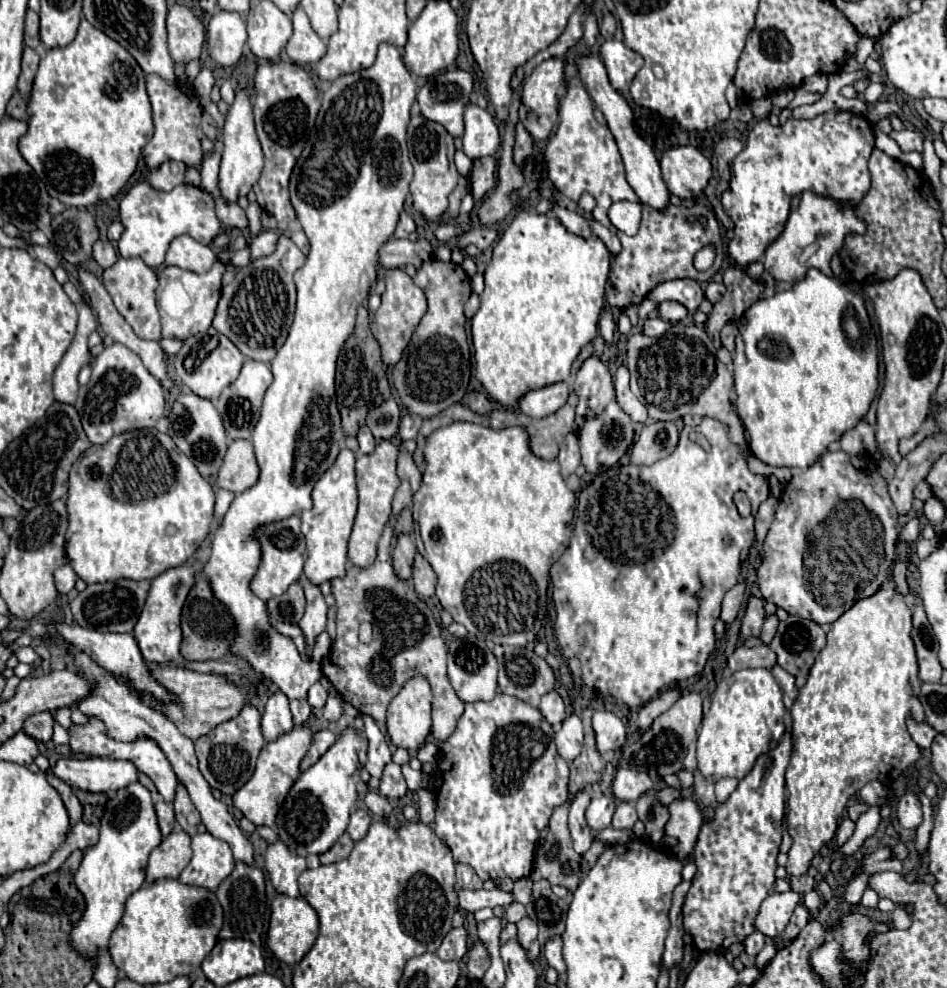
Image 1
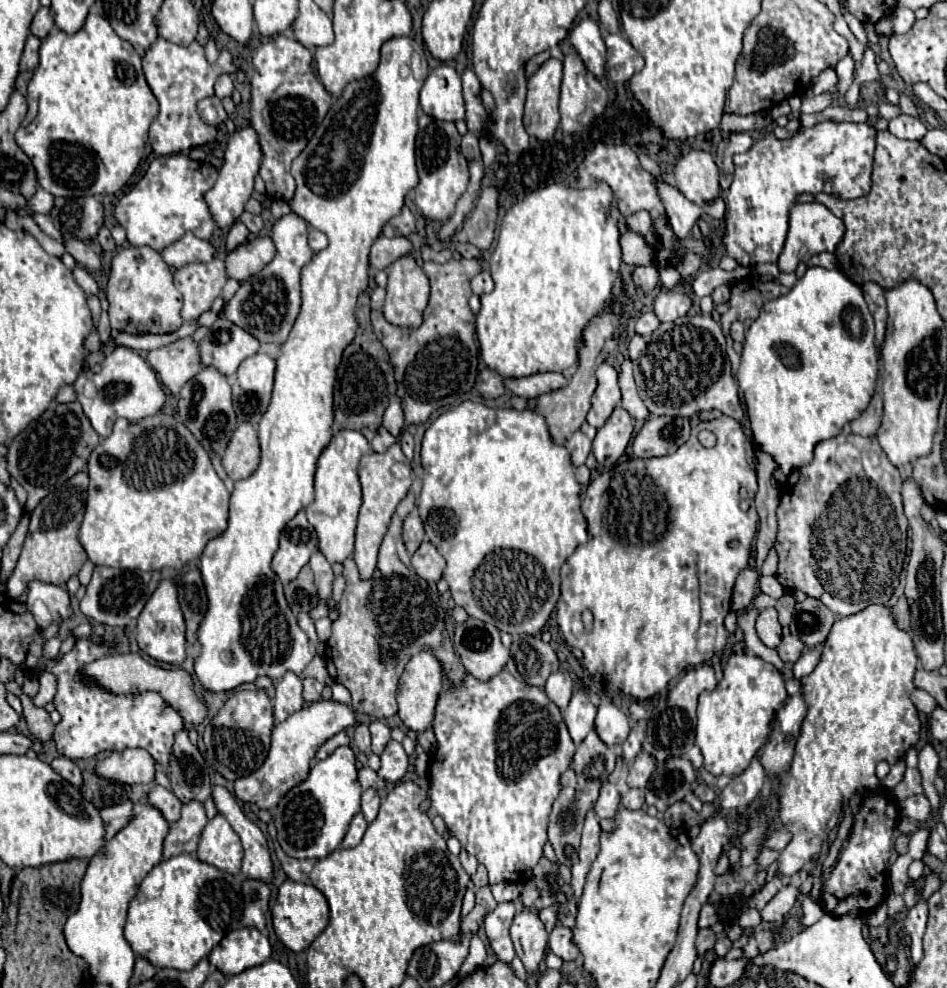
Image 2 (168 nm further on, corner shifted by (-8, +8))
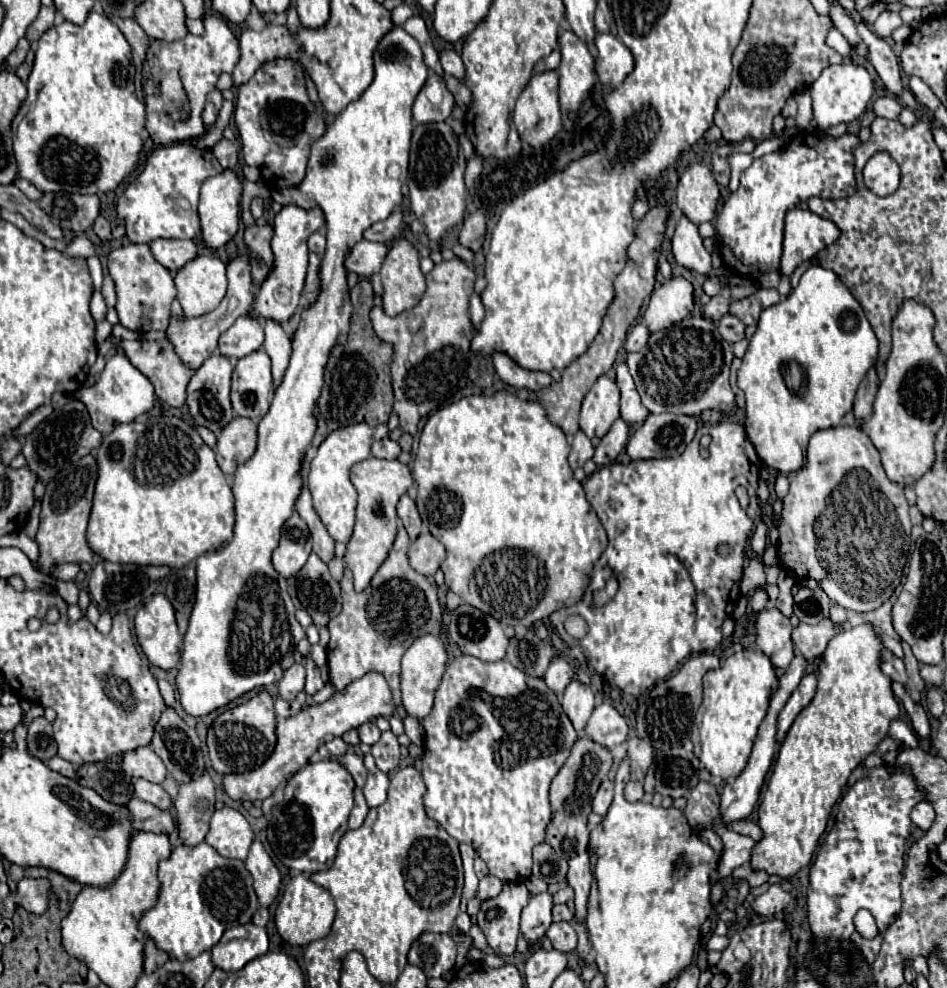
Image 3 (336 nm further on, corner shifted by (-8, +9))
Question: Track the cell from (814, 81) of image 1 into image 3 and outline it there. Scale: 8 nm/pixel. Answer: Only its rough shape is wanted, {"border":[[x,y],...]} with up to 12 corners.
{"border":[[853,63],[827,67],[809,87],[813,129],[861,117],[871,75]]}

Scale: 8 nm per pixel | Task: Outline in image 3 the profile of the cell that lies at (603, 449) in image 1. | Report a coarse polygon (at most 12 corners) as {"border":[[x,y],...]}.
{"border":[[623,419],[611,425],[597,445],[593,461],[613,463],[625,449],[629,427]]}

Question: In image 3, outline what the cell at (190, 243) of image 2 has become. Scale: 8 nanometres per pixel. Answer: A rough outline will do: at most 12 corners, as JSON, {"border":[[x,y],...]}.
{"border":[[155,239],[153,257],[171,273],[197,257],[191,239]]}

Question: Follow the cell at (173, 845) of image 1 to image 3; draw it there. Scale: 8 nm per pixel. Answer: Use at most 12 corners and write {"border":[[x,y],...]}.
{"border":[[209,773],[179,785],[181,843],[199,845],[215,811]]}

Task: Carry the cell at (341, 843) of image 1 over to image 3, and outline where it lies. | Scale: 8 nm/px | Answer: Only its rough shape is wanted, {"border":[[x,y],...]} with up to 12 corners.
{"border":[[355,789],[355,807],[349,815],[349,829],[363,825],[369,807],[361,789]]}

